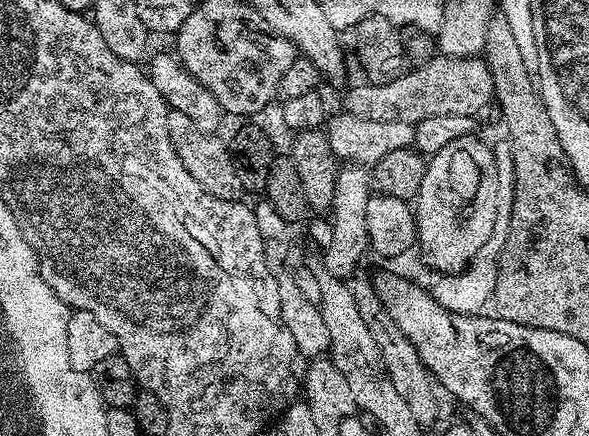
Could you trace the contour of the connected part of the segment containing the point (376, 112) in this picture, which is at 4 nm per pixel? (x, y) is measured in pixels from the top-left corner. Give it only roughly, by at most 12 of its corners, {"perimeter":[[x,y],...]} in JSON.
{"perimeter":[[438,56],[353,86],[344,113],[418,123],[494,101],[484,57]]}

